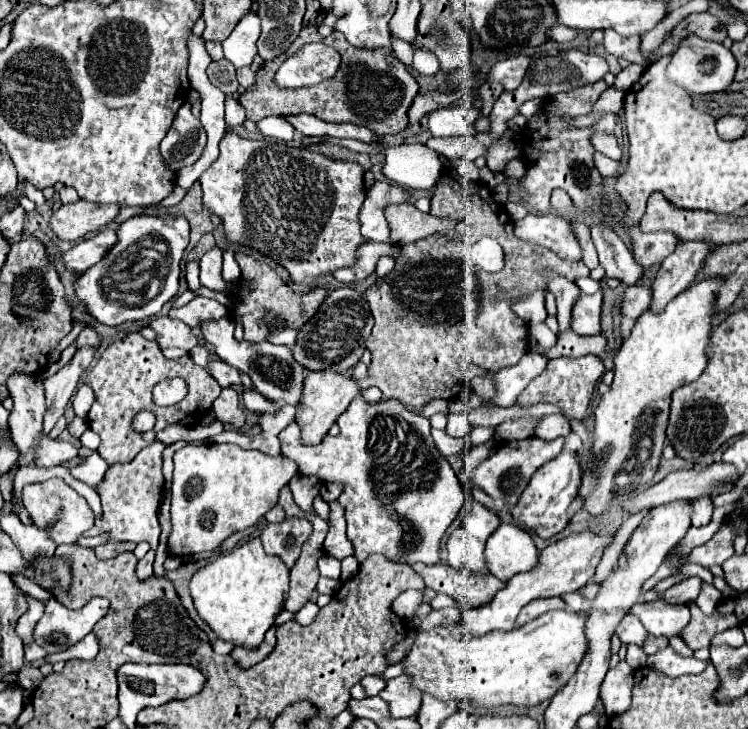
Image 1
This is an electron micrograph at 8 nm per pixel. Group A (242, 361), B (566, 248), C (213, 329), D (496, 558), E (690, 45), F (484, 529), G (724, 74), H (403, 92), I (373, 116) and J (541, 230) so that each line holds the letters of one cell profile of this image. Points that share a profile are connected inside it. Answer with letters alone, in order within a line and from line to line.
A C
B J
D
E G
F
H I

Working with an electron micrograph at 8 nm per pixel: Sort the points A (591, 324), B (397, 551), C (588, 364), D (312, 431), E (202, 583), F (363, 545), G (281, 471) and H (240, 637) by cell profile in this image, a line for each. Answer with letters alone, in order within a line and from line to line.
A
B F
C
D
E H
G

